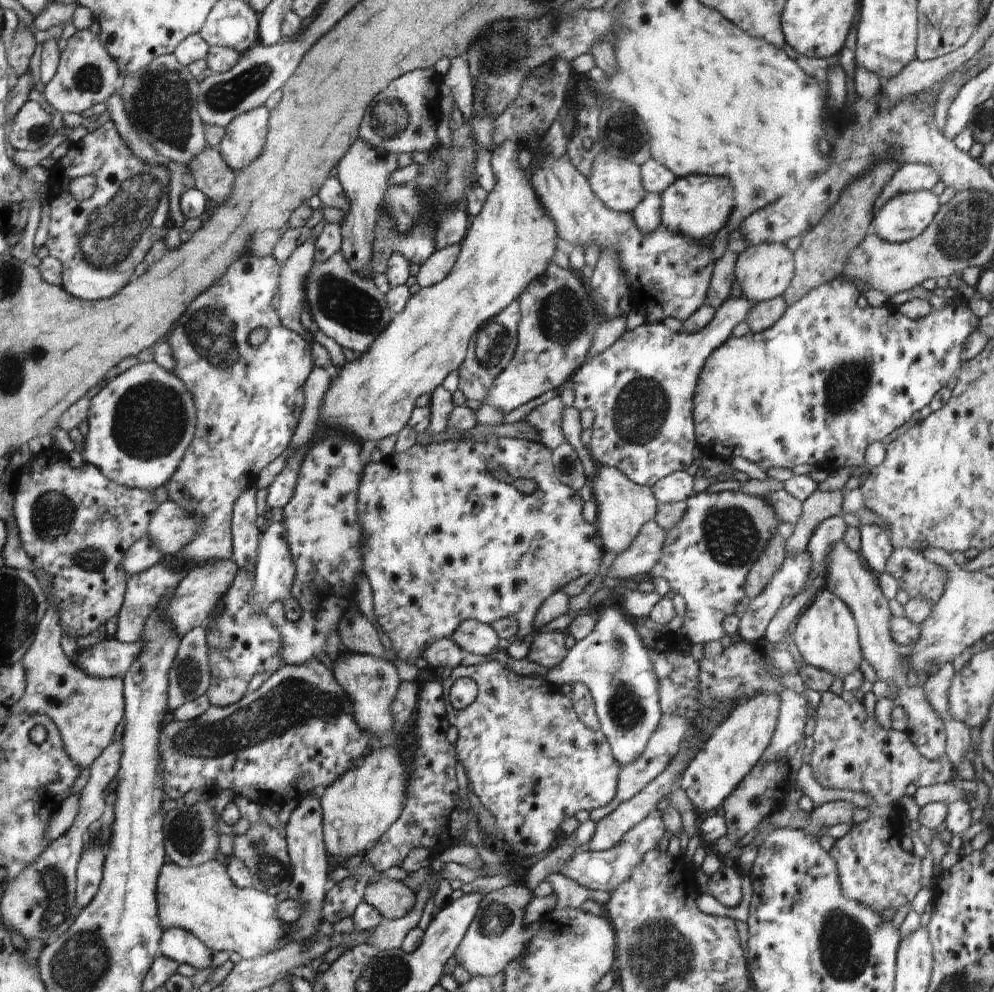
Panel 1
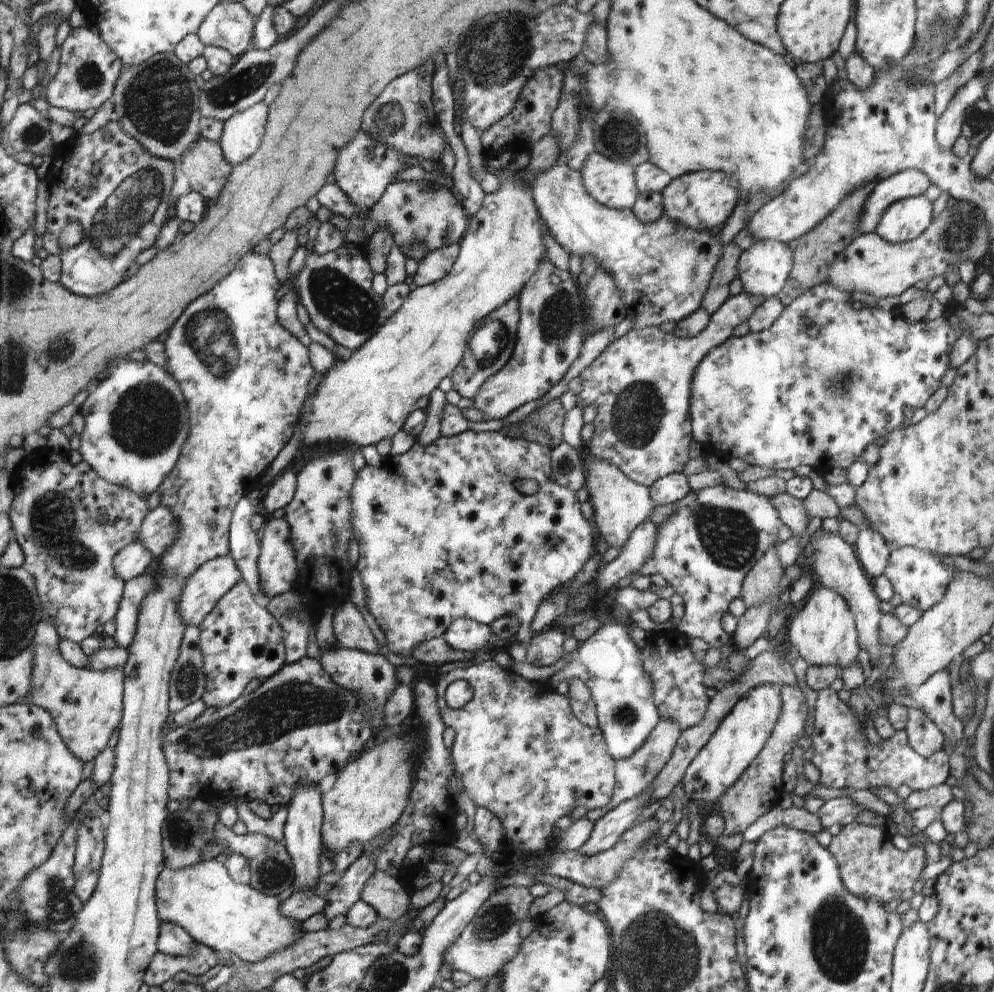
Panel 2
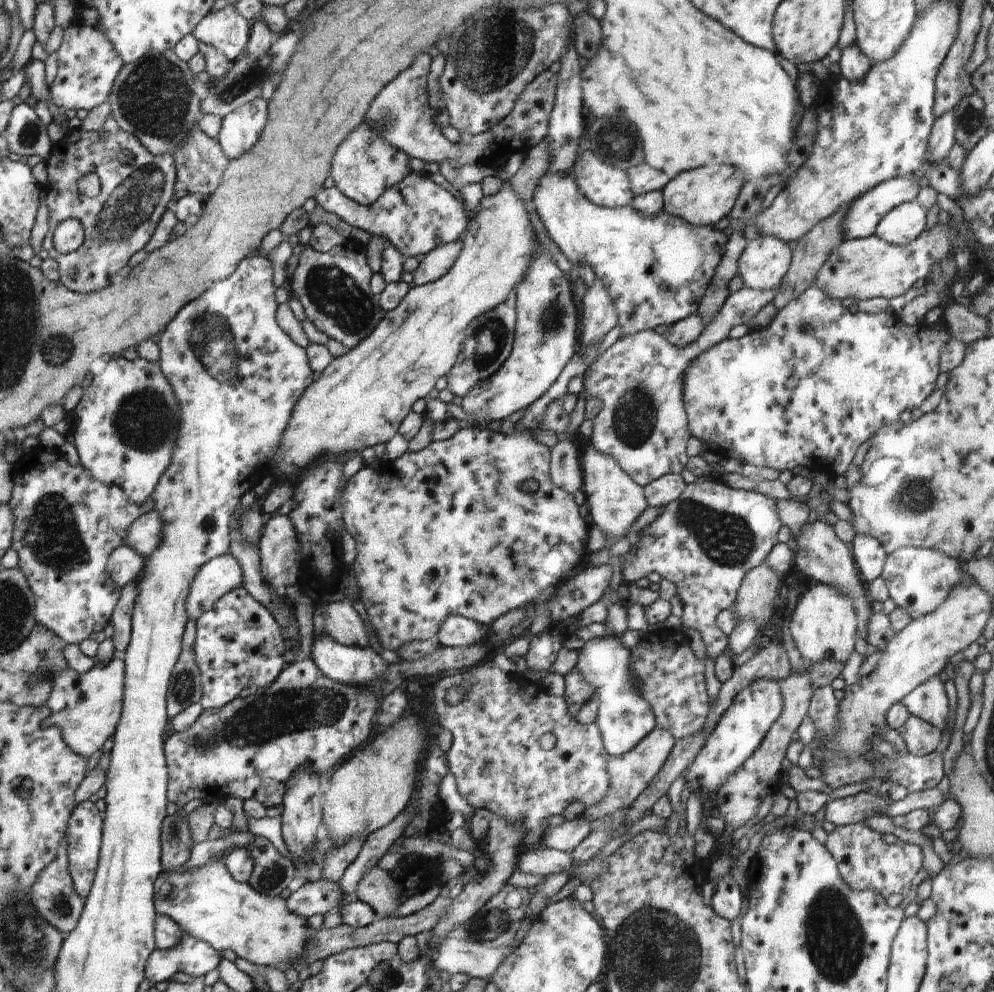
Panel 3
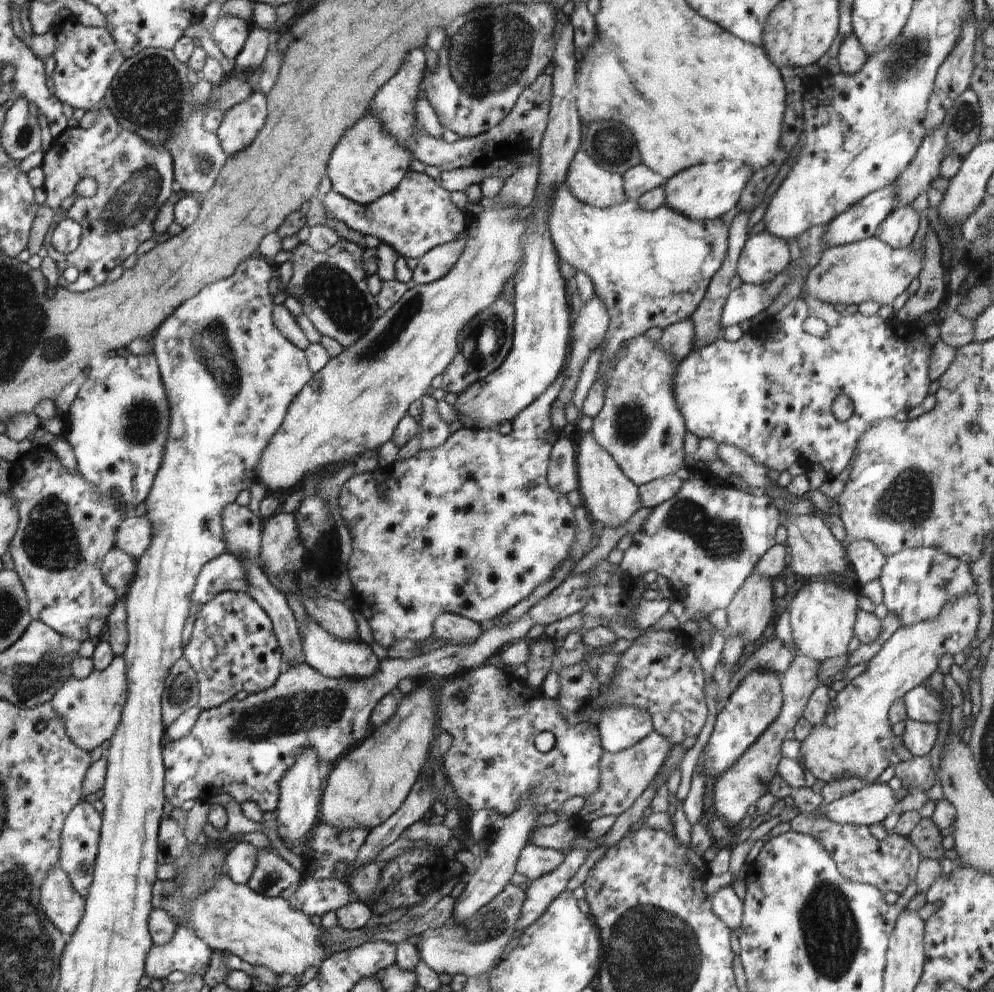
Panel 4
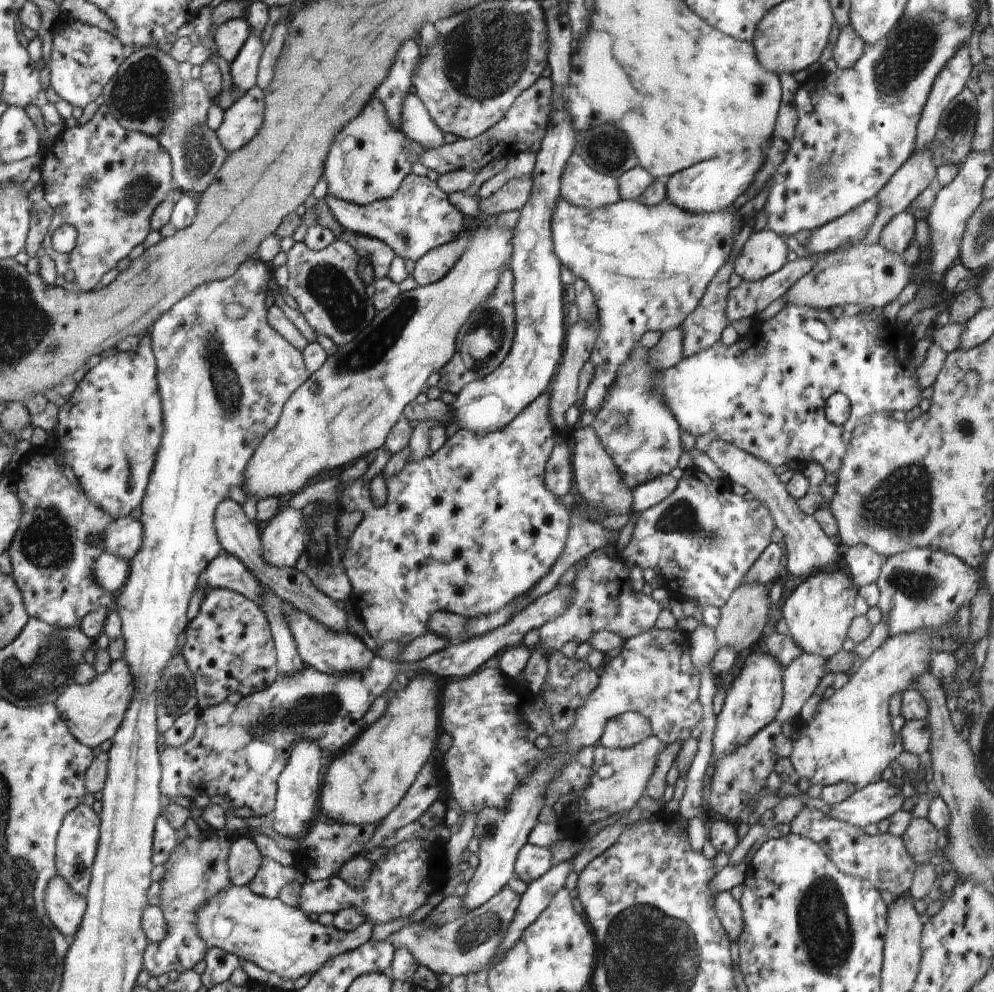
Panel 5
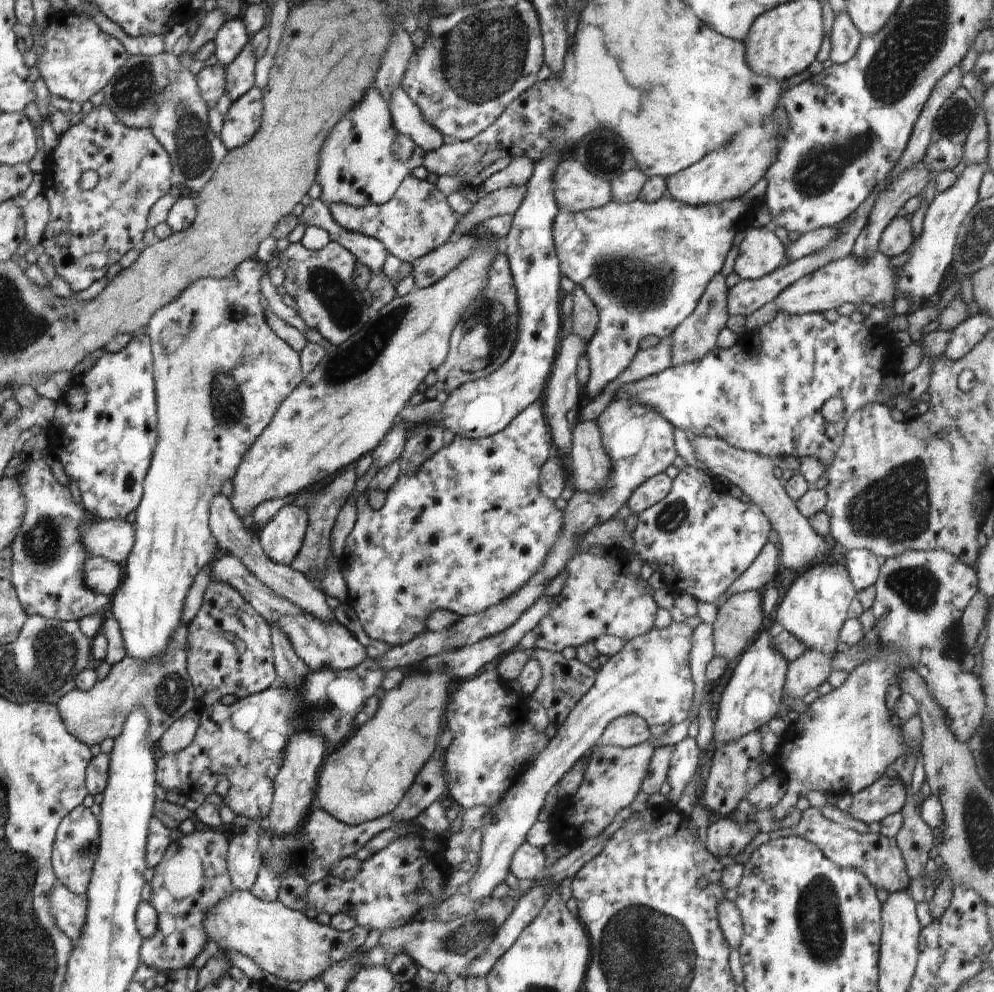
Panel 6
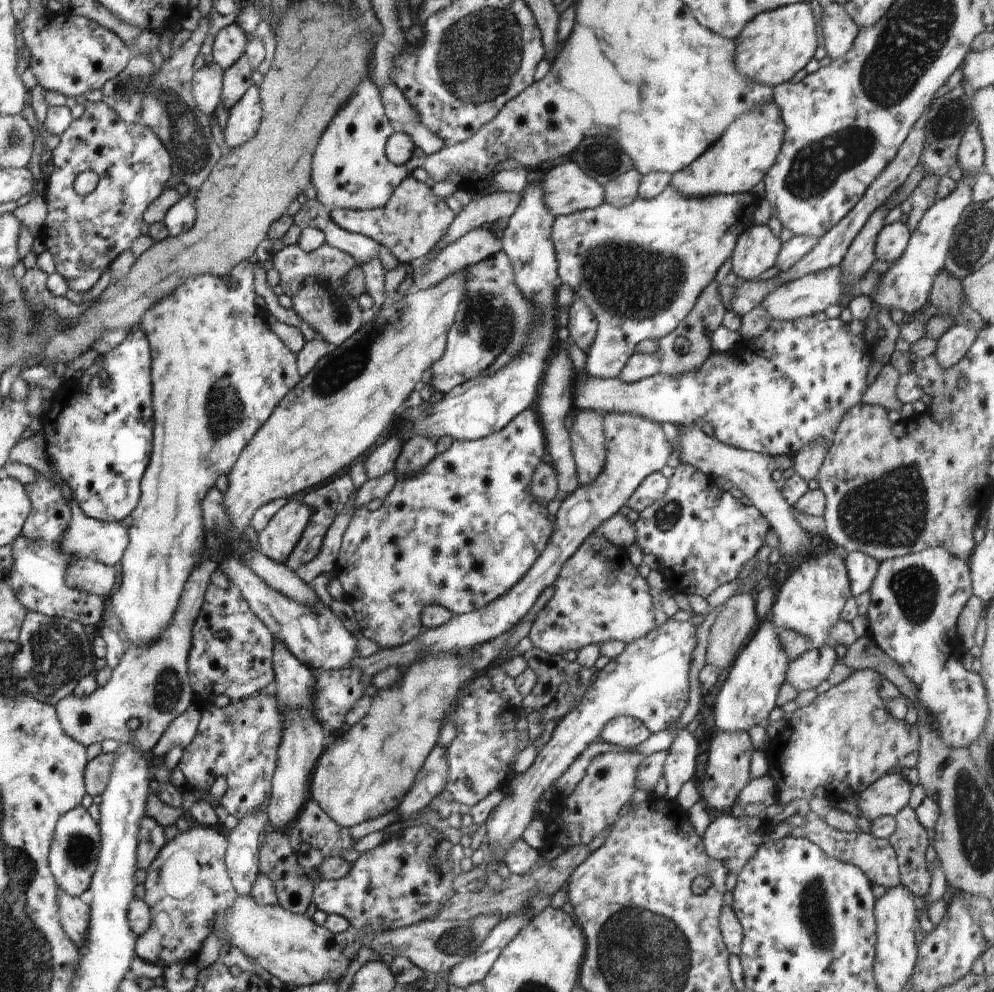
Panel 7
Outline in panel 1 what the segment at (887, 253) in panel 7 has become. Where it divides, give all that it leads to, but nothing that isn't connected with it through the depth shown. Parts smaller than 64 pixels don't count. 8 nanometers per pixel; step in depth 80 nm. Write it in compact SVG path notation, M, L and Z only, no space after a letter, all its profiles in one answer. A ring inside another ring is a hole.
M931 191L902 193L887 201L873 216L873 228L882 240L903 243L922 234L940 208Z

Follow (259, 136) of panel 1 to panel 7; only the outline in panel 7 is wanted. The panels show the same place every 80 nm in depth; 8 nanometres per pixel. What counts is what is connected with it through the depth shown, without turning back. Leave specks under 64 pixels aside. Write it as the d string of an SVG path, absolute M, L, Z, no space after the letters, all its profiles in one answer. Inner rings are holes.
M252 85L244 96L229 110L226 127L223 129L226 147L239 147L247 143L258 130L262 120L258 88Z

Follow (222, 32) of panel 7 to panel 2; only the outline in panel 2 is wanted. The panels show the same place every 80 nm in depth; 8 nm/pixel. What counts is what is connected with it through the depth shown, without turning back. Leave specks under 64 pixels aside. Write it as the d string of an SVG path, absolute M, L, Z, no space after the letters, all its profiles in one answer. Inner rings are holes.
M222 2L210 10L196 34L205 46L226 49L237 58L251 49L255 30L252 17L242 3Z

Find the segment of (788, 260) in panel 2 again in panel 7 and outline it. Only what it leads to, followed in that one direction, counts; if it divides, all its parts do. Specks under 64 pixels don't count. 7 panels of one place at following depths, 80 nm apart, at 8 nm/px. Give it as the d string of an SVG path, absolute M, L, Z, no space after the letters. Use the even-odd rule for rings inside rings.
M753 224L736 241L731 271L746 281L760 276L765 270L772 271L781 243L768 225Z

